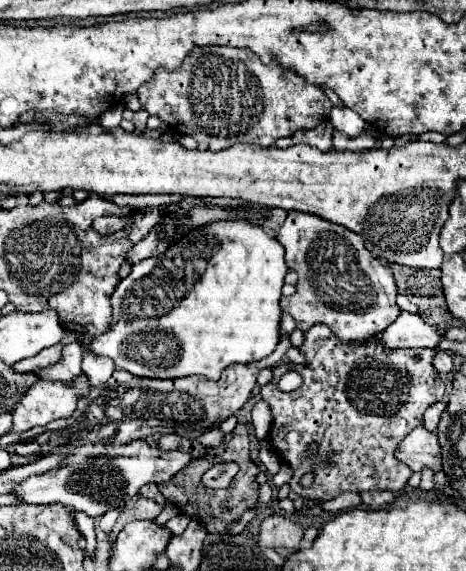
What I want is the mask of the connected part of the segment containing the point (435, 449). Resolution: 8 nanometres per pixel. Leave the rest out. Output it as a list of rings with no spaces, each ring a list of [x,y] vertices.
[[[424,426],[414,428],[396,448],[396,460],[404,462],[412,472],[430,468],[432,472],[442,470],[442,452],[438,436]]]

